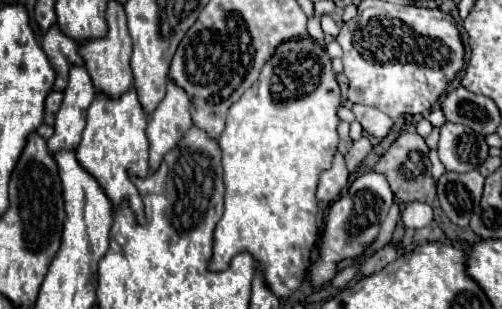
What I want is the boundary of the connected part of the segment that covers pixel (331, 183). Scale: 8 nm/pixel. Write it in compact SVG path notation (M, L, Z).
M336 152L332 168L320 174L316 196L318 196L318 200L324 200L324 202L330 204L338 198L340 190L346 184L348 184L348 170L346 170L346 164L344 164L344 156L340 152Z

